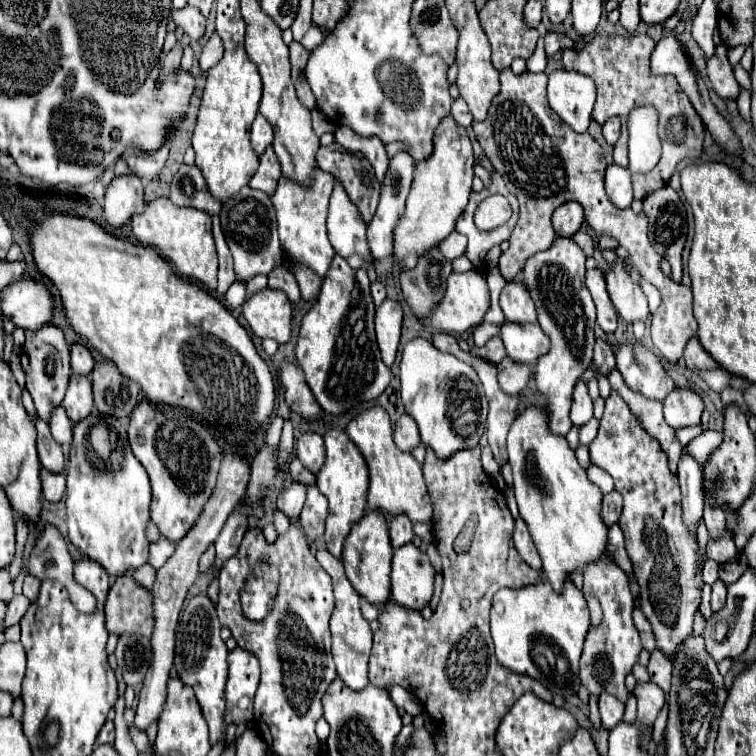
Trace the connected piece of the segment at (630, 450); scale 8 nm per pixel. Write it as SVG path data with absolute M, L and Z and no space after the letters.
M617 391L605 401L601 427L589 451L593 451L593 465L605 469L613 477L615 489L623 495L625 505L619 527L625 535L625 549L641 587L641 611L653 627L657 649L673 661L679 645L693 631L693 617L703 587L703 559L699 559L697 535L683 523L679 481L669 473L667 457L659 441L645 433L643 423Z

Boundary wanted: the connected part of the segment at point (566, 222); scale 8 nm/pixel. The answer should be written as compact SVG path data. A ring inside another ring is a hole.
M577 201L563 203L553 213L553 227L559 237L571 237L583 223L583 207Z

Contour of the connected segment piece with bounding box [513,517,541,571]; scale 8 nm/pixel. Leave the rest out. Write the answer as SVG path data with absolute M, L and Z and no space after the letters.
M521 517L515 521L513 543L515 543L515 549L517 549L517 553L521 555L521 559L523 559L529 567L541 571L541 557L539 557L537 547L535 547L535 543L533 543L531 535L529 535L529 529L527 529L527 525L525 525L525 521L523 521Z

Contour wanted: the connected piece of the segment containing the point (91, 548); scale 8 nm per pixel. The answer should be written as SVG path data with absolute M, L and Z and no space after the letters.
M87 417L85 421L77 423L73 429L73 443L71 443L71 455L69 455L69 467L67 467L67 523L69 523L69 541L81 551L83 557L99 563L109 575L123 575L127 571L135 571L141 565L147 563L149 557L149 543L145 539L145 527L149 523L149 503L151 503L151 485L149 477L143 469L143 465L133 457L129 443L125 443L125 461L119 461L117 471L105 471L91 463L87 457L85 439L91 431L91 427L97 423L97 417Z

